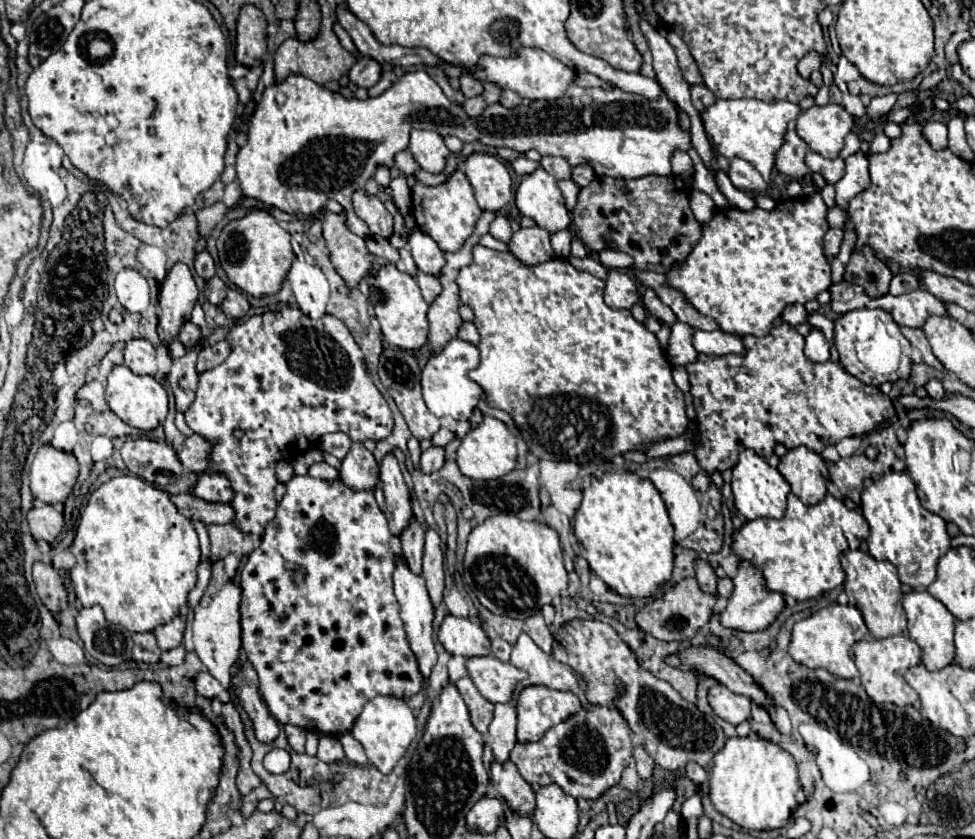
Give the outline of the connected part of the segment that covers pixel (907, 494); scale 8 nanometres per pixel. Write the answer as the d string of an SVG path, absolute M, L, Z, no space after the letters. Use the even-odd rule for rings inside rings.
M890 472L880 476L862 492L862 514L870 524L868 552L876 560L888 560L898 568L898 578L908 586L930 586L936 578L936 562L950 548L950 536L944 520L922 508L916 496L916 484L908 472ZM916 562L918 570L908 574L908 564Z

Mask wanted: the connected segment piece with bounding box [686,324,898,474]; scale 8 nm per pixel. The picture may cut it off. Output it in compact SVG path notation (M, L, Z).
M780 324L778 328L772 328L766 336L762 338L756 338L756 336L742 336L742 342L744 342L744 352L742 354L724 354L724 356L708 356L708 354L698 354L698 358L690 364L686 364L686 370L688 370L688 376L690 376L690 394L692 394L692 404L696 408L696 416L698 416L698 432L694 436L694 456L700 464L700 468L706 472L706 474L712 474L712 472L724 472L728 468L734 468L734 464L738 462L738 454L746 448L754 450L758 456L762 458L770 458L772 452L774 452L774 446L776 444L784 444L786 448L796 448L796 446L808 446L810 450L814 452L822 452L824 446L830 442L830 444L836 444L838 440L846 438L846 436L864 436L872 430L876 430L876 426L892 416L898 414L898 408L896 408L896 402L890 400L886 394L882 396L880 390L876 390L874 386L868 386L864 384L862 380L858 380L856 376L852 374L846 374L844 368L836 362L826 362L826 364L820 364L820 366L812 366L812 362L808 362L804 358L804 338L796 332L796 328L792 328L790 324Z

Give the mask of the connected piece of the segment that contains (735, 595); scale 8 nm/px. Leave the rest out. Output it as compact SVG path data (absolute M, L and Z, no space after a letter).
M742 560L738 564L738 574L734 576L734 592L728 598L728 606L720 614L720 618L722 618L722 624L728 626L728 628L756 632L756 630L768 628L774 622L774 618L782 612L784 606L786 606L784 596L780 592L774 592L774 590L766 588L766 580L764 580L764 574L762 574L760 566L756 566L748 560Z

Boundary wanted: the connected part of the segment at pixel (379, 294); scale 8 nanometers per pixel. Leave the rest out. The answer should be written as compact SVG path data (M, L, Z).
M394 264L382 266L376 272L372 288L370 288L370 302L374 306L376 318L380 322L382 334L388 344L404 348L404 350L418 350L420 346L426 344L426 340L428 340L426 312L428 312L430 304L422 298L420 286L416 284L416 280L410 274L400 272Z

